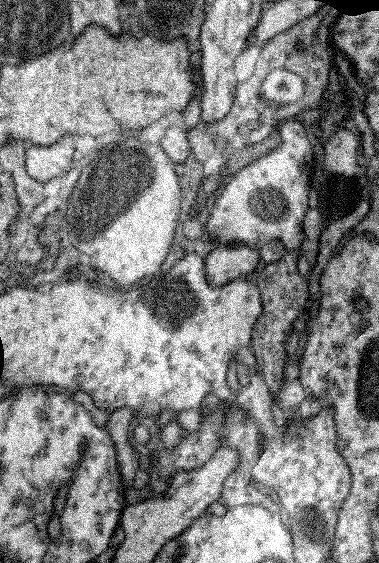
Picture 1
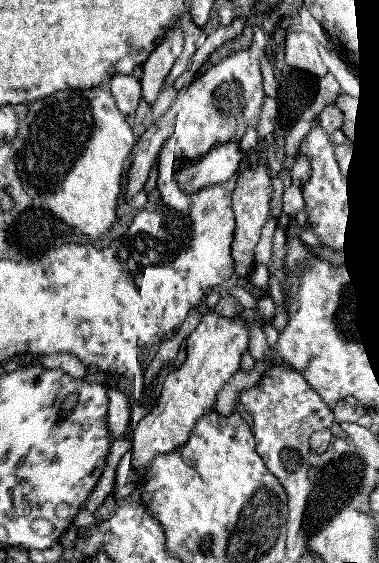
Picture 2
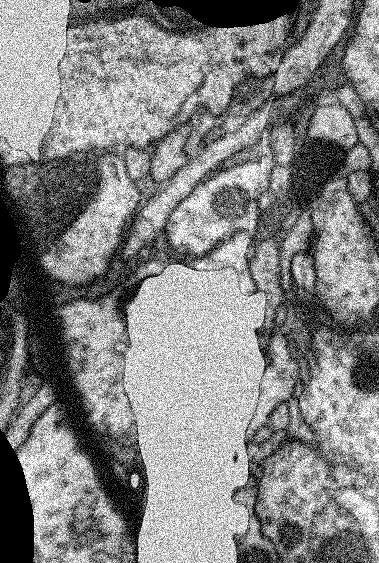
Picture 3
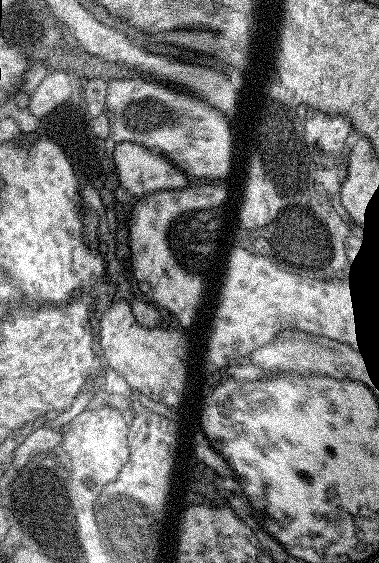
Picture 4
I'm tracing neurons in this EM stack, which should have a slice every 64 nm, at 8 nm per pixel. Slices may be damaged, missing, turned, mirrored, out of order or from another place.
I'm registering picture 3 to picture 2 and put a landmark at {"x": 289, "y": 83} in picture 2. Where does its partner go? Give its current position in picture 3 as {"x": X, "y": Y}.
{"x": 310, "y": 154}

